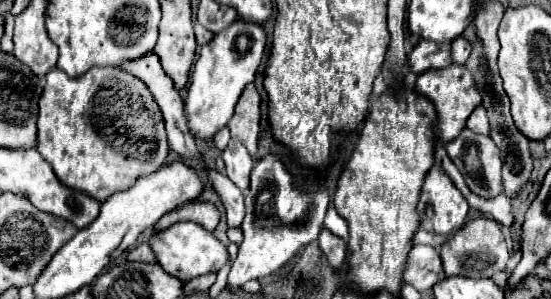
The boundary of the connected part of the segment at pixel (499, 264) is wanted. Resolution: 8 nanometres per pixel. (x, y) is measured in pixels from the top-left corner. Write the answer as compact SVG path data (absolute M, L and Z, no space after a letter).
M478 219L466 223L454 237L450 237L440 247L440 257L446 277L462 275L462 277L480 279L480 277L492 277L496 271L504 271L510 255L498 223L494 219Z

